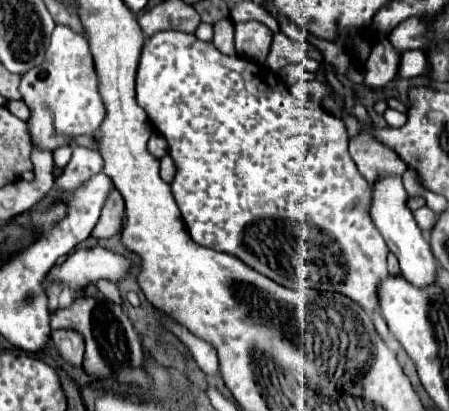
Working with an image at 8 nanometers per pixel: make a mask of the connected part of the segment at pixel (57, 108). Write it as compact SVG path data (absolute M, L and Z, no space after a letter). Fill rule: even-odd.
M55 25L43 63L23 75L19 91L31 109L31 119L27 121L31 141L41 149L53 151L59 145L69 145L77 135L93 135L105 115L87 39L67 25Z

